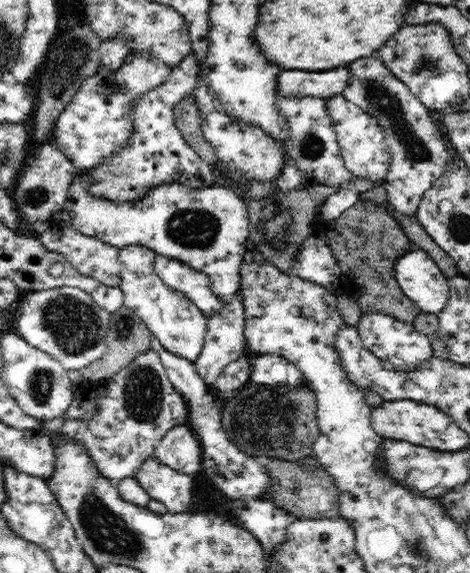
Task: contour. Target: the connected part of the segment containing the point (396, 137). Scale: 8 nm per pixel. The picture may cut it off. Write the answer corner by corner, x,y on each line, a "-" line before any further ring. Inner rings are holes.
376,54
356,59
346,67
350,67
352,76
348,88
341,95
372,115
384,129
391,164
380,186
386,190
387,200
398,214
417,220
424,191
432,188
438,178
449,172
453,155
440,137
431,110
392,74

